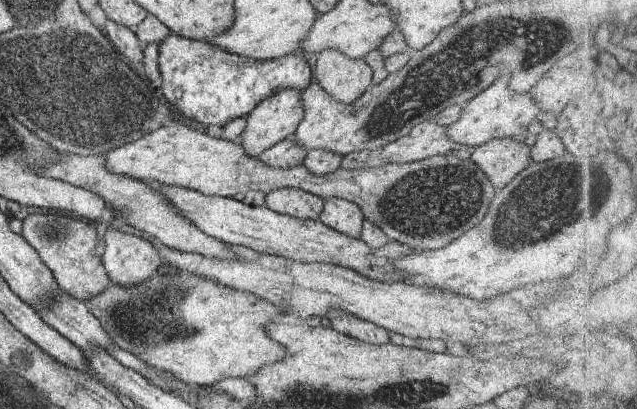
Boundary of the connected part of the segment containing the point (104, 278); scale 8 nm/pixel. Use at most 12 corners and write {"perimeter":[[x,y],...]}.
{"perimeter":[[31,213],[21,235],[58,287],[87,303],[112,282],[96,224]]}

